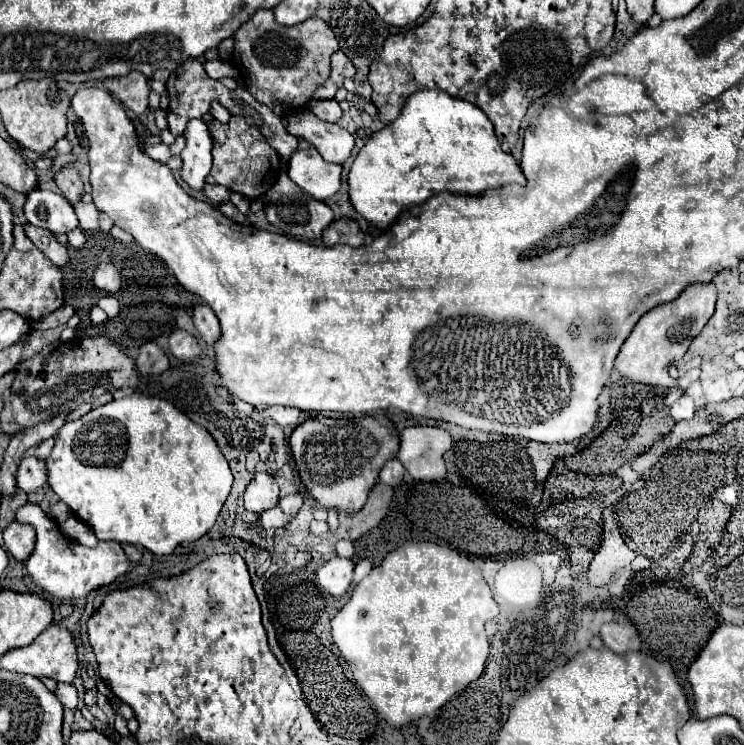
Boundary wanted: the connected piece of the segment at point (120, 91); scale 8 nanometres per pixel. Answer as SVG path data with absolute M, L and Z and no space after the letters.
M130 71L128 75L124 75L120 79L104 79L102 83L120 103L124 103L134 113L148 111L150 89L148 89L148 81L146 81L144 73Z

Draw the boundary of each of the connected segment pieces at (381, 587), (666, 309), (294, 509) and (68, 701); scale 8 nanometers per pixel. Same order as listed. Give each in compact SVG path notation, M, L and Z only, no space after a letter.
M404 543L364 577L350 601L332 619L332 637L348 661L354 679L360 683L376 711L392 727L402 727L424 715L434 715L446 701L462 691L484 671L488 637L484 623L498 615L498 605L478 565L438 543Z
M710 283L708 287L702 287L702 285L688 287L678 299L674 299L670 303L662 303L654 311L648 311L636 323L636 327L632 329L632 333L620 347L620 353L614 361L614 369L622 377L636 381L636 383L658 385L658 387L676 387L676 379L670 377L668 367L674 361L684 357L684 353L688 351L696 333L700 333L702 327L712 317L714 303L716 303L716 289Z
M294 493L294 495L288 495L288 497L284 497L280 503L280 509L286 513L286 515L296 515L298 513L298 509L302 507L302 497L298 495L298 493Z
M60 683L58 689L56 689L56 697L60 699L60 703L66 709L76 709L76 705L78 705L78 693L76 693L76 687L74 685Z

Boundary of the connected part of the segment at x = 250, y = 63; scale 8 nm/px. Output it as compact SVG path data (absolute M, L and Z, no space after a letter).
M270 9L258 11L248 23L234 33L234 63L246 79L250 95L268 105L278 117L308 105L314 91L330 77L330 59L338 51L334 31L318 17L310 17L300 25L284 27L276 23Z

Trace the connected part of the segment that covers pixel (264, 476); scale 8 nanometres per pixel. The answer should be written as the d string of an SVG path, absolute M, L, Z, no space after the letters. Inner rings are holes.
M258 473L244 491L244 507L252 513L262 513L278 503L276 479L268 473Z

